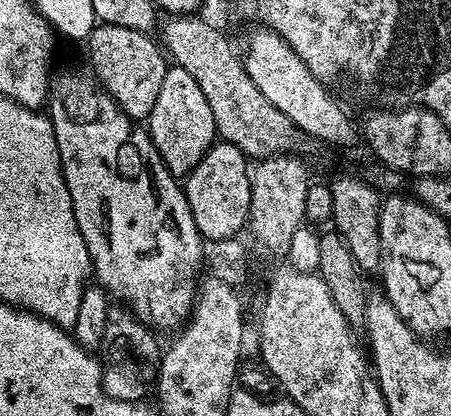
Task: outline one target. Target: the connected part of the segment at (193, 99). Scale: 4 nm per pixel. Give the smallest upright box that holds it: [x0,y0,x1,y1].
[146,65,217,178]

